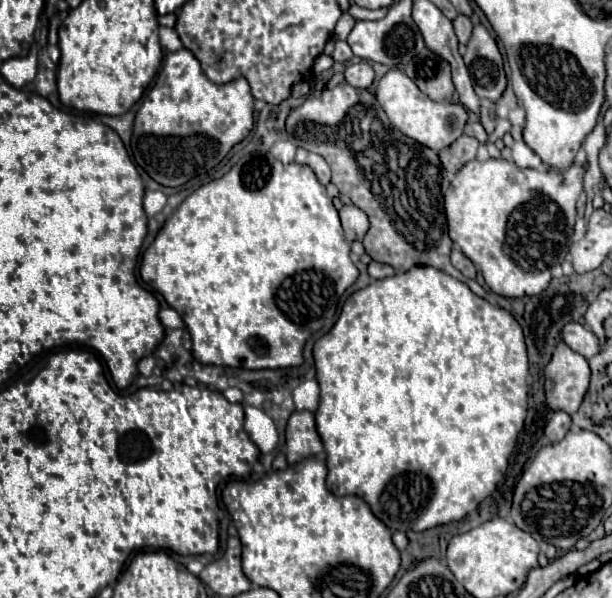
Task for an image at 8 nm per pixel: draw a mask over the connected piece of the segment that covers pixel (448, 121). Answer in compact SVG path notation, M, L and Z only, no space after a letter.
M401 69L387 71L379 81L375 95L395 129L399 129L403 135L415 139L417 143L433 151L441 151L463 133L463 127L467 121L467 111L463 109L463 105L431 101L425 93L419 91L419 87Z

